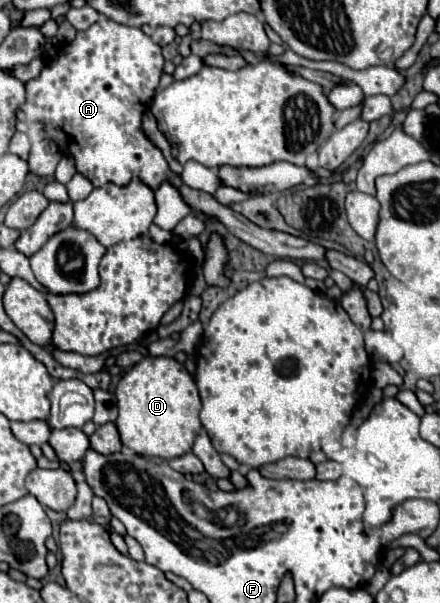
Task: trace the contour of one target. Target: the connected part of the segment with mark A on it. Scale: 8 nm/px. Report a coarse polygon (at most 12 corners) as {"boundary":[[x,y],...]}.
{"boundary":[[102,16],[24,82],[28,120],[96,188],[166,180],[278,258],[322,246],[186,186],[142,130],[162,50]]}

